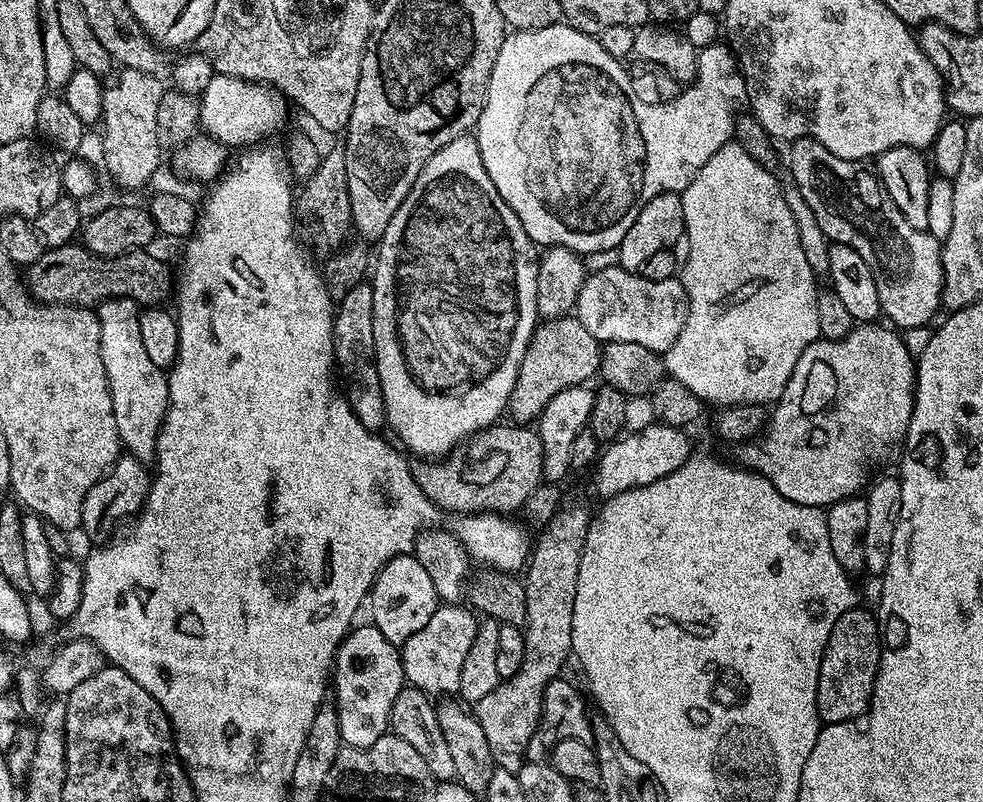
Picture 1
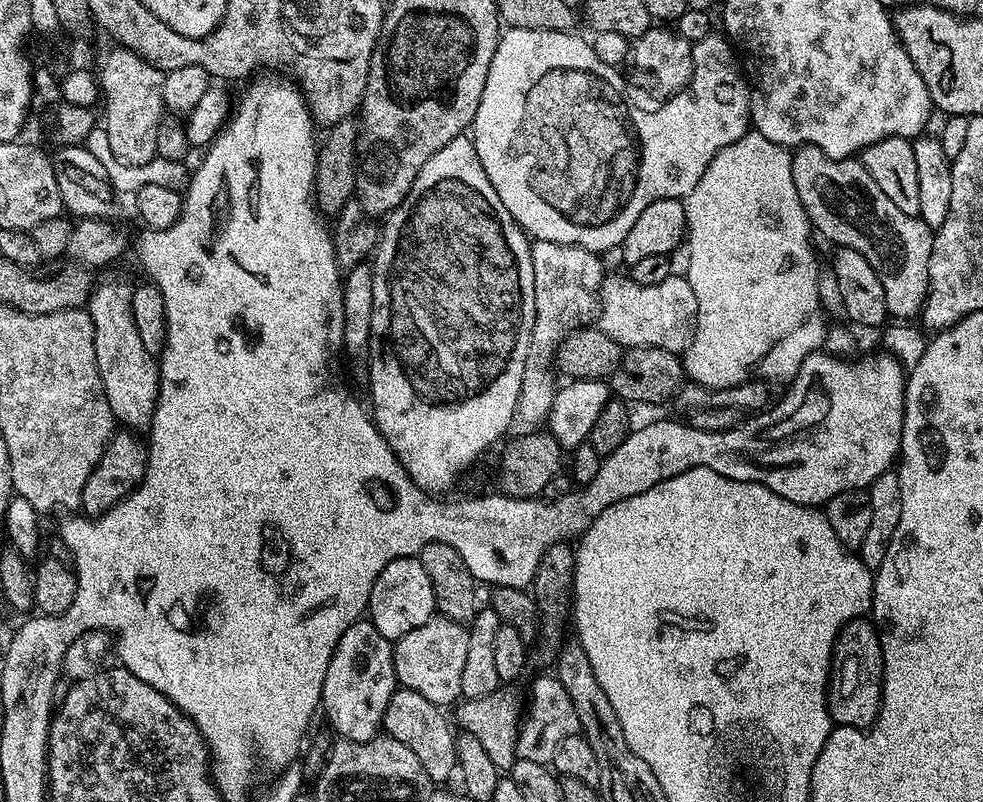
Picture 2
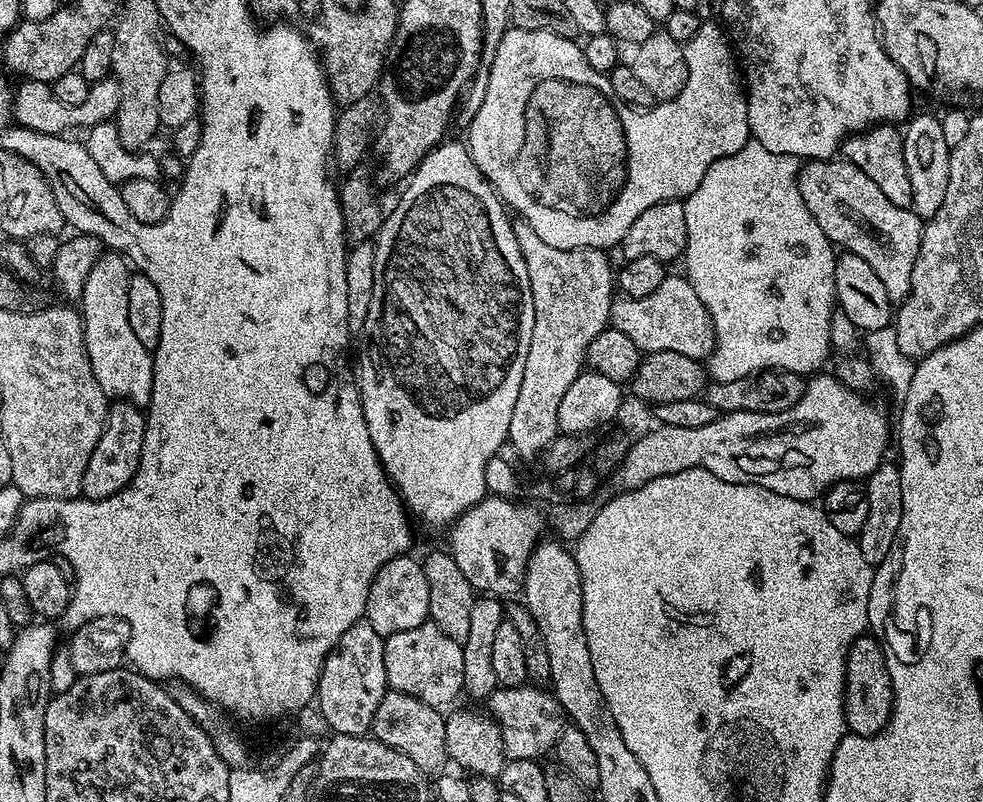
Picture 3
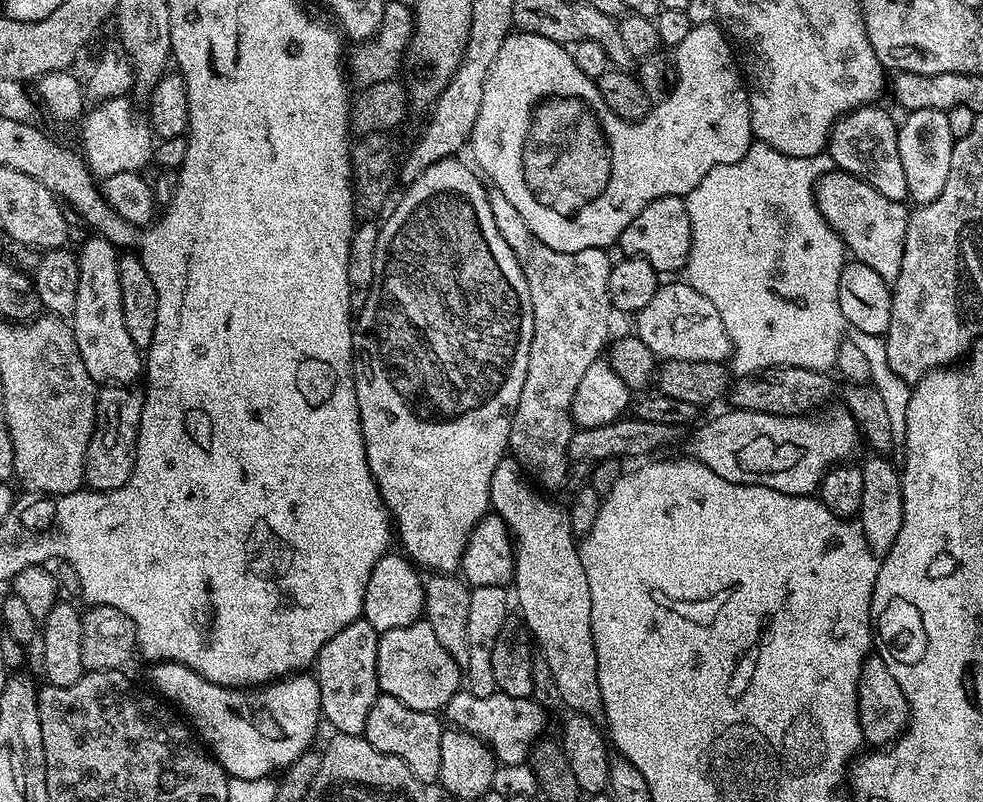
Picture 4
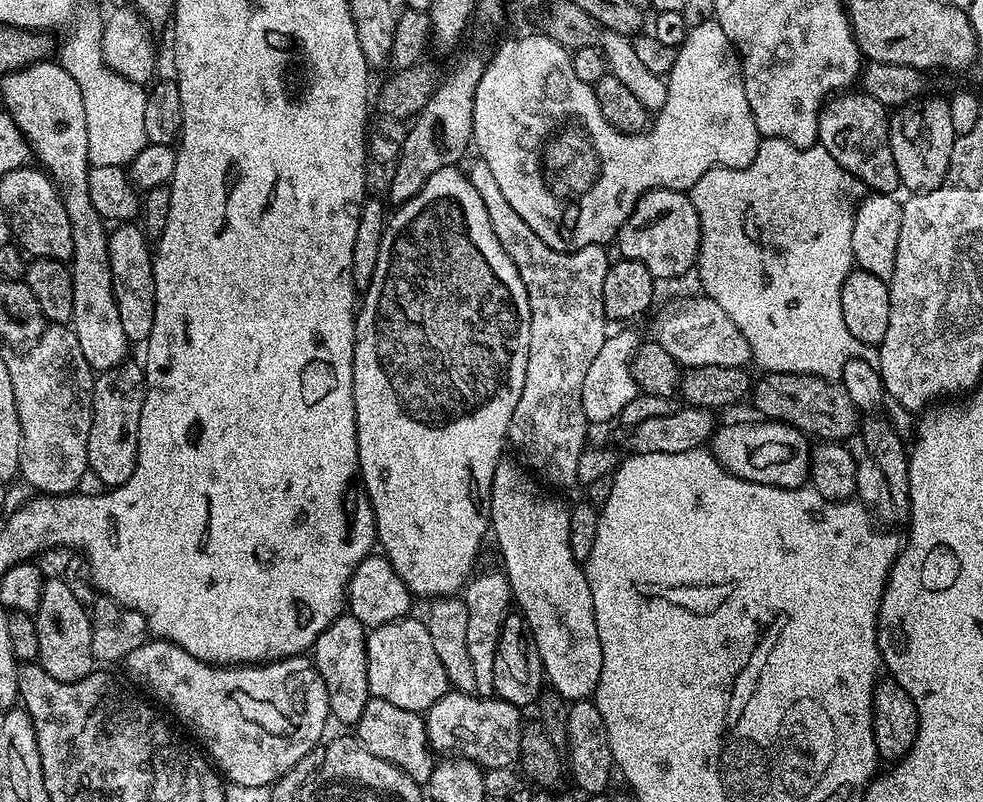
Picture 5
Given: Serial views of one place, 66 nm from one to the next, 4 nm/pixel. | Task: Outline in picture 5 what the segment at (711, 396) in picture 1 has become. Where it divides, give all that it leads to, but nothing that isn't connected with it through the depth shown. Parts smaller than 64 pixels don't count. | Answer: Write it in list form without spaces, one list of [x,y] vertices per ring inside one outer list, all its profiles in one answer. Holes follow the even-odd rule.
[[[773,136],[761,139],[758,154],[754,154],[754,162],[745,168],[715,168],[706,170],[702,178],[690,189],[694,202],[694,210],[698,210],[700,223],[700,253],[696,259],[695,275],[700,275],[700,284],[703,295],[709,296],[726,314],[730,314],[730,322],[742,330],[742,338],[750,342],[752,360],[762,368],[765,373],[793,372],[794,374],[818,375],[822,379],[836,380],[842,374],[842,366],[848,360],[857,359],[858,352],[848,348],[850,337],[846,330],[846,318],[842,318],[842,282],[846,282],[848,273],[853,271],[854,257],[852,255],[852,231],[856,214],[852,195],[858,189],[858,181],[850,175],[834,157],[830,150],[826,150],[819,142],[811,144],[808,148],[796,148],[790,142]]]

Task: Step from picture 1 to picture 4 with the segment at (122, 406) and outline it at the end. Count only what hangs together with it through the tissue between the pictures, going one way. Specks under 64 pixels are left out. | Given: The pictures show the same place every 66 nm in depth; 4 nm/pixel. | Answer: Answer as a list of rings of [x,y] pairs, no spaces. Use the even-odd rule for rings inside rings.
[[[104,234],[89,235],[89,240],[78,249],[77,260],[77,298],[70,323],[72,333],[78,342],[78,354],[82,354],[82,363],[86,366],[86,374],[96,381],[97,385],[107,386],[110,384],[123,384],[125,386],[135,385],[136,379],[141,379],[146,364],[142,359],[141,349],[137,348],[130,340],[129,331],[123,322],[122,310],[122,286],[118,282],[118,251]]]

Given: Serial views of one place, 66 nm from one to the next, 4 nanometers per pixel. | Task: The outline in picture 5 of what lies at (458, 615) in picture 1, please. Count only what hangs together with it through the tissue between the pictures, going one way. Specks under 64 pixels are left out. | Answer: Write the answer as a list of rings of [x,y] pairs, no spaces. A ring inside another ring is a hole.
[[[412,619],[386,622],[368,632],[368,645],[366,646],[368,695],[369,697],[377,696],[386,702],[394,702],[394,706],[402,706],[402,710],[424,714],[430,706],[434,706],[434,702],[438,702],[438,698],[442,698],[450,691],[450,685],[446,678],[446,669],[442,667],[442,661],[438,659],[438,654],[432,645],[427,623],[423,619]]]

